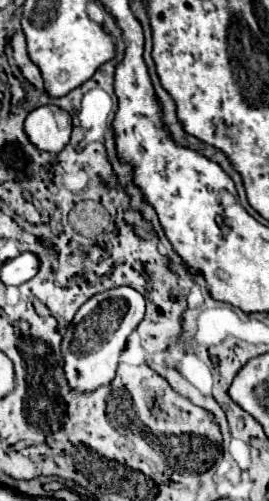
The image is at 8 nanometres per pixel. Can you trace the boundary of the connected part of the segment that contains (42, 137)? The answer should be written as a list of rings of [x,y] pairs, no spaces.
[[[54,104],[38,106],[26,116],[24,130],[30,142],[40,146],[40,150],[60,152],[70,140],[72,116]]]

